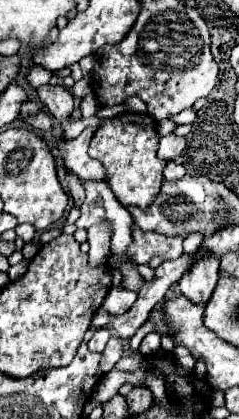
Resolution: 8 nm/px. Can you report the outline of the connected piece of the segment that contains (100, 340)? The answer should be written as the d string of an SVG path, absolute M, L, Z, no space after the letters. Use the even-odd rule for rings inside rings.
M94 328L94 334L88 342L88 350L90 352L102 352L108 340L110 340L110 330L108 328Z

